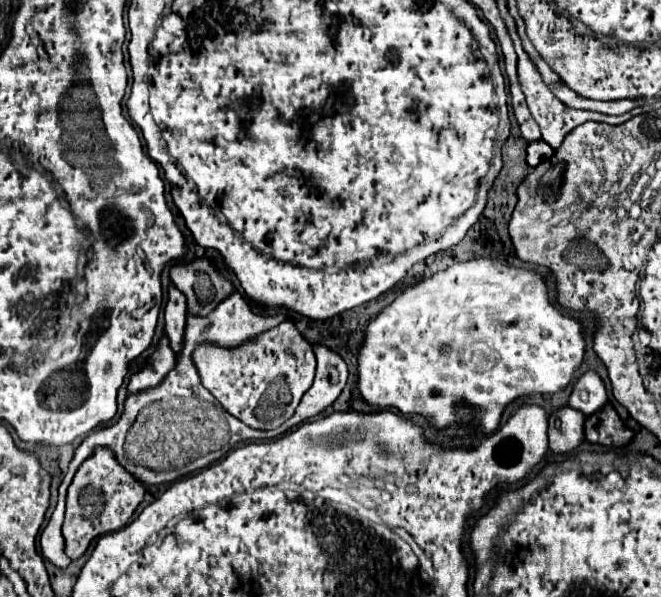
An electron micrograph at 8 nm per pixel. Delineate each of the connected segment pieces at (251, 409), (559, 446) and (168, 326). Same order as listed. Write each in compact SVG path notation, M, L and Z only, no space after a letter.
M289 320L263 334L263 338L239 346L239 350L203 344L195 350L193 362L203 386L223 404L223 408L255 430L275 430L289 420L315 378L313 348Z
M561 408L549 418L549 450L555 454L573 452L585 438L585 416L573 408Z
M171 284L169 288L169 302L165 306L165 334L169 338L171 348L175 354L183 348L183 332L185 332L185 318L187 318L187 302L183 294Z

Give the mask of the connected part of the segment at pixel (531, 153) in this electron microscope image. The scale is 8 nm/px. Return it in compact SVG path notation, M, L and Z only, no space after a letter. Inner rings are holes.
M543 140L531 142L529 148L527 148L527 164L535 168L537 164L541 164L547 158L551 158L553 154L555 154L555 150L547 142L543 142Z

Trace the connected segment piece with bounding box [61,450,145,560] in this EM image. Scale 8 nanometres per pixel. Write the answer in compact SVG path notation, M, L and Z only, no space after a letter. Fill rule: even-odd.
M95 450L95 454L81 464L67 492L67 510L61 530L65 538L65 554L71 560L77 560L97 536L125 528L137 506L143 502L143 496L145 486L129 476L117 460L111 458L109 450Z

